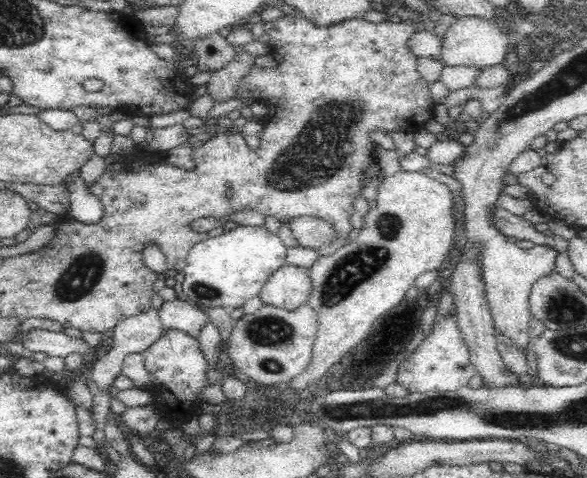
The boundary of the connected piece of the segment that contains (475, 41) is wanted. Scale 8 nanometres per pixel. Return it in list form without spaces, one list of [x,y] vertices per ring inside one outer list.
[[[468,16],[457,19],[442,38],[442,54],[440,63],[446,66],[470,66],[483,69],[502,63],[508,52],[516,31],[510,37],[506,36],[498,26],[480,19],[478,16]]]

